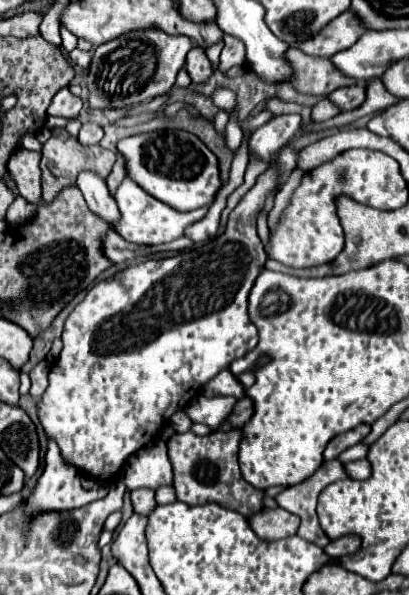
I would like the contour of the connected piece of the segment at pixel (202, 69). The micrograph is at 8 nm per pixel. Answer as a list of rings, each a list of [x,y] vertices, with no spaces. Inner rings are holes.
[[[193,46],[189,50],[185,70],[191,76],[193,84],[201,84],[201,82],[205,82],[211,76],[211,64],[209,64],[209,60],[207,60],[207,56],[205,56],[205,52],[201,48]]]

